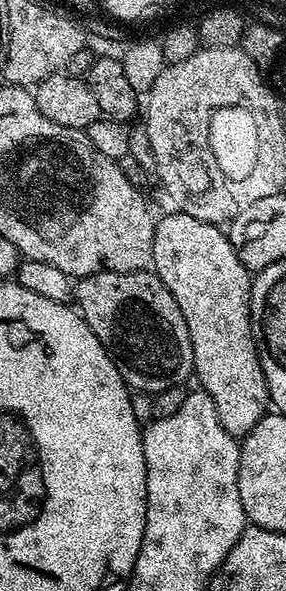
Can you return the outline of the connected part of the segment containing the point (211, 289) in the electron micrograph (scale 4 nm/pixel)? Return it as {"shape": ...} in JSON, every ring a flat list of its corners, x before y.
{"shape":[[180,211,172,212,162,221,160,218,156,222,151,269,157,274,163,287,171,291,175,303,179,303,179,311,183,311,183,319,191,335,195,377,196,380,201,380,200,388,212,399,222,427,231,436,241,439,266,416,267,406,270,404,265,376,257,358,257,345,253,342,253,325,249,321,251,270,239,263,239,255,222,226,195,219]]}

